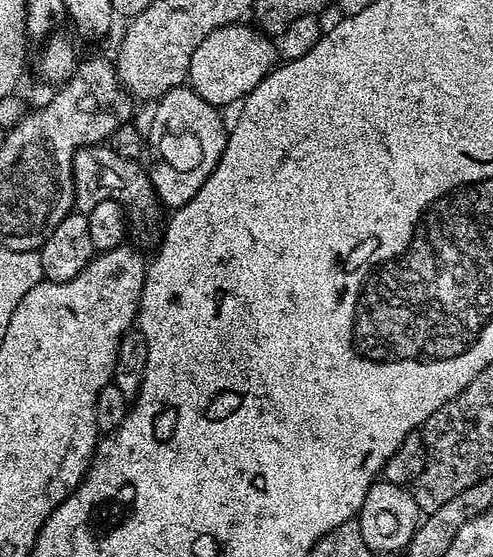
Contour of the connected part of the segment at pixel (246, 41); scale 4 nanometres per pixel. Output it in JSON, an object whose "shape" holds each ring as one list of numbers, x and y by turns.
{"shape":[[236,22,213,30,213,34,209,34,209,38,205,38,205,42,201,42,197,50,193,50,193,62,189,62,187,80,190,88,198,96,205,98,205,102,209,102,220,110,226,109,226,104,236,103,235,105,238,105,244,98,250,97,251,93,266,81,268,74,277,64,276,41,268,33,256,30,250,23,248,24,247,22]]}

